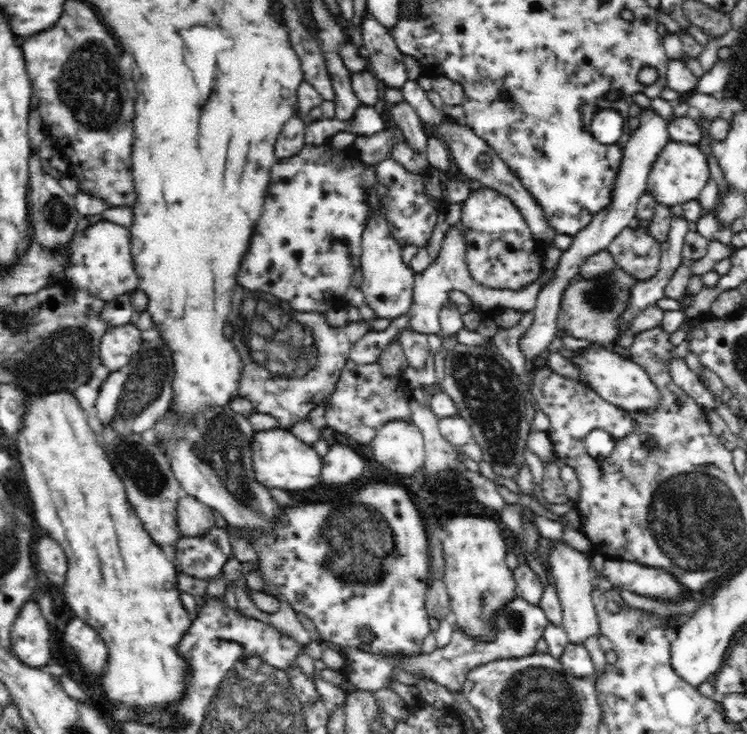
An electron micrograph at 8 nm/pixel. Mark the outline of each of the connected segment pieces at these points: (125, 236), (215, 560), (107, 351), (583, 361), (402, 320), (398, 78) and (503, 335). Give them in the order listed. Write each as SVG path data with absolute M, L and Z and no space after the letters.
M100 220L75 233L66 247L69 255L63 281L74 288L104 303L138 290L139 279L130 253L129 228L115 222Z
M220 527L208 530L201 537L182 535L170 555L180 560L181 572L208 583L222 575L228 558L234 558L228 530Z
M132 323L109 327L99 344L101 364L110 372L120 370L140 351L146 337Z
M601 346L599 350L587 347L576 354L569 354L572 365L581 372L580 380L597 392L610 404L630 412L644 412L648 409L658 409L662 398L658 386L652 382L651 375L629 358L618 356L608 347Z
M402 315L393 319L390 322L390 326L383 331L368 331L360 340L354 342L349 360L352 360L356 364L372 364L378 362L378 358L384 351L384 348L396 339L398 332L402 332L409 325L410 321L408 317Z
M367 9L361 31L363 46L369 52L368 70L390 88L402 90L408 80L408 72L404 65L404 53L398 49L394 37Z
M525 312L524 317L515 327L509 329L499 328L497 334L490 341L490 345L497 349L497 354L500 354L504 360L508 360L514 373L527 383L529 382L526 379L528 373L526 359L520 349L519 340L529 330L533 319L534 312Z

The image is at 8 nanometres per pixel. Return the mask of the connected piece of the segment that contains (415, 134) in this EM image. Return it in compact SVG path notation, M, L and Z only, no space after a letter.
M406 100L391 109L387 109L386 115L388 120L392 120L397 124L397 128L403 134L403 139L400 140L405 141L415 152L426 153L428 135L424 132L422 119Z

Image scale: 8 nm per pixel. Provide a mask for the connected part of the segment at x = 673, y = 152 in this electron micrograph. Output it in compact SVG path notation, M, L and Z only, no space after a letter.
M668 141L650 167L645 193L652 194L659 204L667 207L676 206L676 204L697 200L700 191L709 180L711 177L708 161L698 145Z

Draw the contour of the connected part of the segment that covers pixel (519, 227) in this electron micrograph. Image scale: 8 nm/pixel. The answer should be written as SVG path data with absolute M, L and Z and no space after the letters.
M488 187L472 191L461 203L459 222L466 245L467 267L478 285L520 291L532 285L543 272L544 245L533 236L523 214L508 196Z

